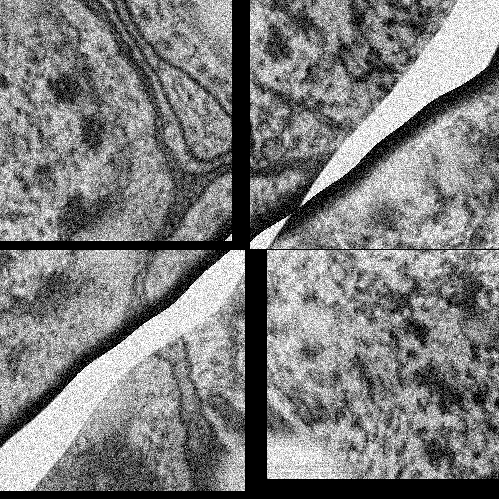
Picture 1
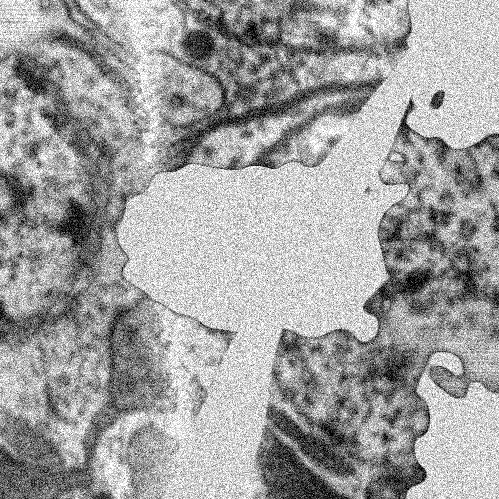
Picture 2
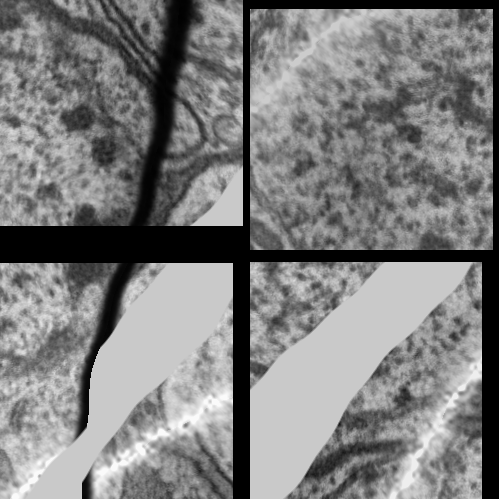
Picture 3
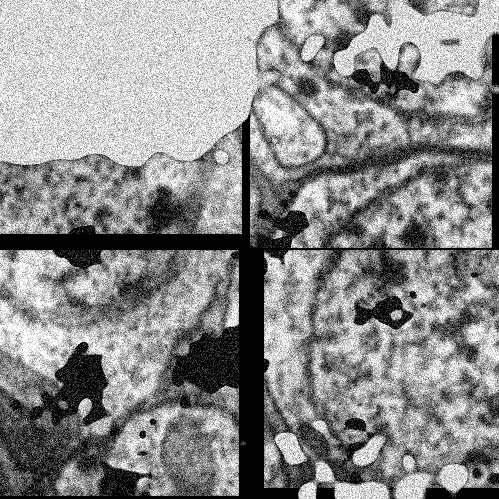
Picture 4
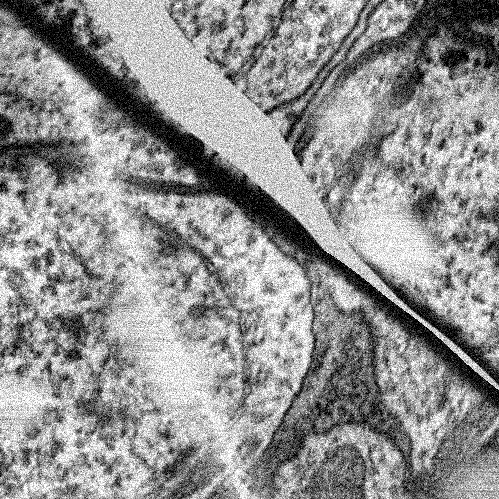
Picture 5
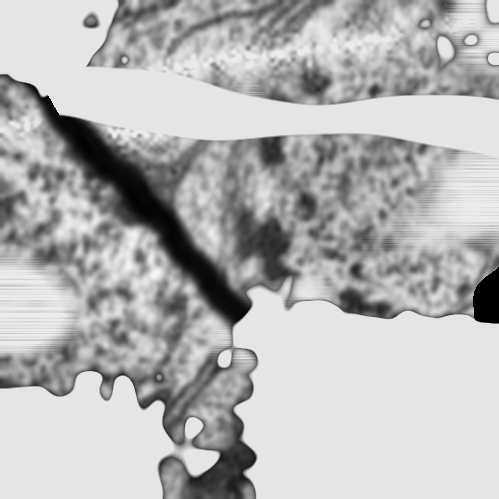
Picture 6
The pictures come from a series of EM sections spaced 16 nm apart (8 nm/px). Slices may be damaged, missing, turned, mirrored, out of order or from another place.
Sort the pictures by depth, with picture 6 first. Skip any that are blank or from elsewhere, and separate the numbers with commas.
6, 1, 3, 4, 2, 5

